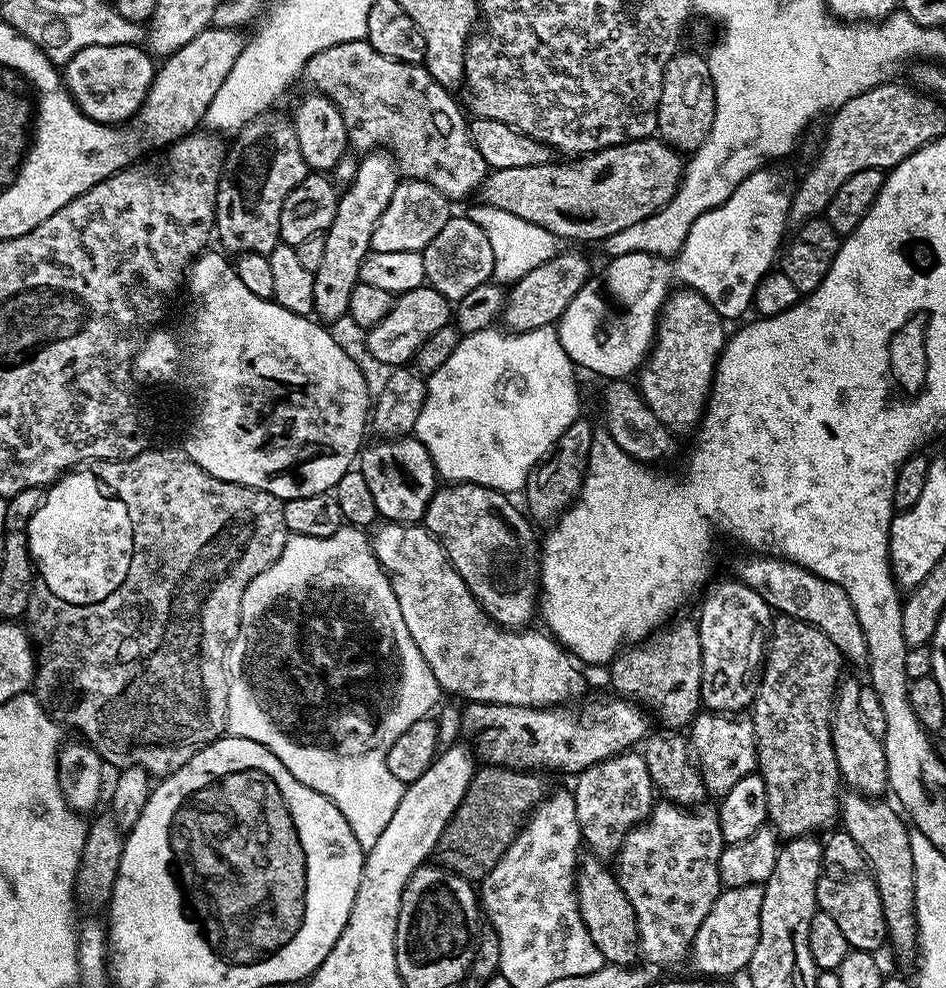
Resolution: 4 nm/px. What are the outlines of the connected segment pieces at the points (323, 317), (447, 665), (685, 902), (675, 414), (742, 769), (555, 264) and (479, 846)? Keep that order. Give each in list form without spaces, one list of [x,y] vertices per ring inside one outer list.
[[[376,148],[365,153],[357,163],[355,178],[341,193],[334,222],[324,235],[325,254],[314,280],[315,317],[324,324],[331,324],[347,315],[350,294],[359,283],[361,264],[371,252],[374,228],[382,216],[382,211],[390,204],[394,190],[400,181],[396,162],[390,152]]]
[[[384,522],[375,532],[371,541],[376,561],[384,567],[394,598],[398,598],[398,610],[402,610],[402,622],[406,622],[414,646],[418,646],[441,690],[465,696],[468,702],[534,708],[568,706],[585,695],[584,676],[579,672],[577,661],[547,631],[513,630],[495,624],[482,611],[458,570],[454,570],[446,550],[442,550],[427,528],[416,522]]]
[[[653,803],[648,819],[633,828],[614,860],[614,875],[636,915],[638,952],[649,965],[676,964],[687,957],[710,906],[720,897],[718,862],[726,847],[715,807],[682,808]]]
[[[690,288],[673,291],[660,309],[660,319],[656,321],[656,338],[652,342],[648,359],[638,373],[638,387],[646,406],[654,410],[654,418],[666,425],[669,432],[691,433],[704,417],[704,410],[708,407],[708,393],[712,390],[712,379],[716,373],[716,363],[720,361],[720,351],[726,343],[724,327],[725,321],[714,310],[714,306],[710,306],[710,302],[702,298],[702,294]]]
[[[701,711],[690,725],[690,751],[704,779],[705,789],[709,793],[729,792],[742,778],[757,771],[756,735],[751,719],[744,714],[721,714]]]
[[[561,251],[553,260],[530,270],[530,274],[511,285],[502,313],[503,327],[509,332],[518,333],[555,325],[566,306],[570,306],[574,294],[582,290],[589,278],[588,260],[582,253]]]
[[[494,764],[477,767],[458,810],[436,844],[434,856],[439,867],[469,882],[486,879],[519,834],[526,814],[532,813],[544,799],[543,778],[535,771],[516,771]]]

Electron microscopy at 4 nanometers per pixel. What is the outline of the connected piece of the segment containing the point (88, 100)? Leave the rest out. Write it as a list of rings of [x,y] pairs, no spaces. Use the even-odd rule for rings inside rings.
[[[90,45],[78,50],[63,66],[64,84],[88,117],[99,124],[120,126],[131,121],[144,107],[157,65],[152,64],[153,57],[143,50],[137,45]]]

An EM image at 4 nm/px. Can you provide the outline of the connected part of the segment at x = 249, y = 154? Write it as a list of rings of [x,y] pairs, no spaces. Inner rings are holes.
[[[276,110],[251,120],[233,140],[236,141],[227,149],[224,174],[220,177],[220,189],[216,195],[214,236],[217,241],[220,239],[219,247],[225,253],[257,252],[267,257],[281,243],[278,218],[282,218],[282,202],[286,202],[286,194],[290,194],[290,190],[294,190],[294,186],[298,186],[302,178],[309,176],[310,169],[303,161],[302,151],[298,146],[298,134],[291,119],[287,115],[279,116]]]

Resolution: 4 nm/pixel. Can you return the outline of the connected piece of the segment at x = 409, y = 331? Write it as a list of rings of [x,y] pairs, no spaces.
[[[429,286],[401,292],[393,299],[390,314],[386,314],[378,326],[367,329],[368,352],[380,364],[407,365],[426,342],[426,338],[430,338],[430,334],[435,334],[442,330],[442,326],[449,324],[453,312],[453,305],[448,299]]]

